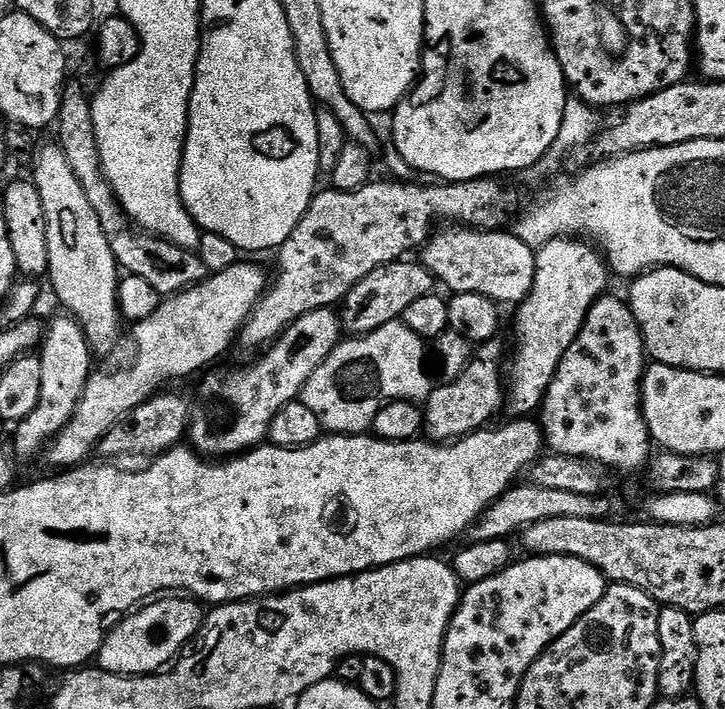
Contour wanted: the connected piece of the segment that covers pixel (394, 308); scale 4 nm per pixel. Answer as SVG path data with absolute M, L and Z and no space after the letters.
M408 262L385 264L383 268L374 269L370 274L366 274L366 278L362 278L362 282L355 284L345 294L338 312L345 333L353 337L364 336L390 322L400 320L406 306L410 306L410 302L415 302L418 298L426 298L426 294L434 291L434 277L423 263L404 263Z

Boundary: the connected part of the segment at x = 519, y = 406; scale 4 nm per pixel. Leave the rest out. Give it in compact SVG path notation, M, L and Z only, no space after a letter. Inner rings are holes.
M583 239L552 240L536 252L534 286L527 298L515 309L516 353L512 356L512 376L510 372L506 380L506 412L508 410L509 417L528 418L539 413L544 403L544 395L548 393L550 382L554 382L554 374L562 362L562 354L566 354L570 342L578 338L594 302L609 291L608 276L610 277L610 269L607 259Z

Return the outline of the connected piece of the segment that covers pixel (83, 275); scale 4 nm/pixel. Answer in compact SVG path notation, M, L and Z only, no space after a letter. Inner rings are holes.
M52 142L44 149L37 151L34 156L34 183L38 194L42 198L42 210L46 210L46 250L48 251L48 270L46 280L52 283L52 292L65 304L67 315L80 324L86 334L88 344L93 353L108 352L112 343L120 336L120 303L118 290L122 279L121 269L118 267L114 254L110 250L110 242L98 223L98 214L94 214L82 185L78 178L74 178L74 170L70 170L70 162L66 162L66 154L60 149L59 143Z

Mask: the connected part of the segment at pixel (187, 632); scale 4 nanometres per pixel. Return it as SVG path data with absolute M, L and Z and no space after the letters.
M184 594L153 599L129 612L117 623L120 625L117 628L115 625L105 636L98 657L99 667L115 676L151 676L167 669L189 647L190 641L200 631L205 615L205 609Z

